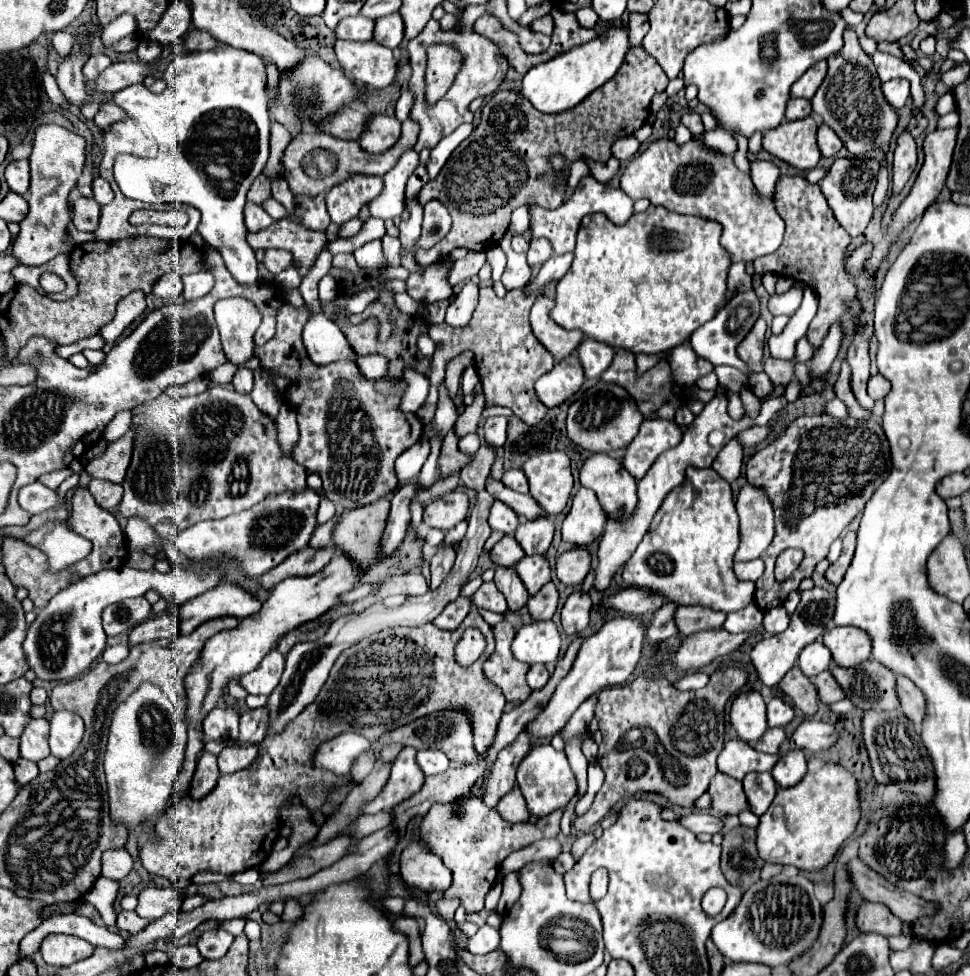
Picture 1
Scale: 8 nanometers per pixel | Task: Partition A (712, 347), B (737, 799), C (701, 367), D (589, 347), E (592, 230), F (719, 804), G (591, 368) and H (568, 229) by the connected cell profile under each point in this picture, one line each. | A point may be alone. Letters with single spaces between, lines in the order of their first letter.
A
B F
C
D G
E
H

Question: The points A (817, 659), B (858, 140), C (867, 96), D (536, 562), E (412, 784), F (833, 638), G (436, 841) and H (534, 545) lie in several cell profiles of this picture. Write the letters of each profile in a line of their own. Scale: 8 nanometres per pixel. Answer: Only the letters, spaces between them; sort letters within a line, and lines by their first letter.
A
B C
D
E
F
G
H

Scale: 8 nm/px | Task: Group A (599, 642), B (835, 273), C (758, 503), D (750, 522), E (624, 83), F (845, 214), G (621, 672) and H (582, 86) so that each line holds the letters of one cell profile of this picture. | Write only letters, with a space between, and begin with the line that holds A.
A G
B
C D
E
F
H

